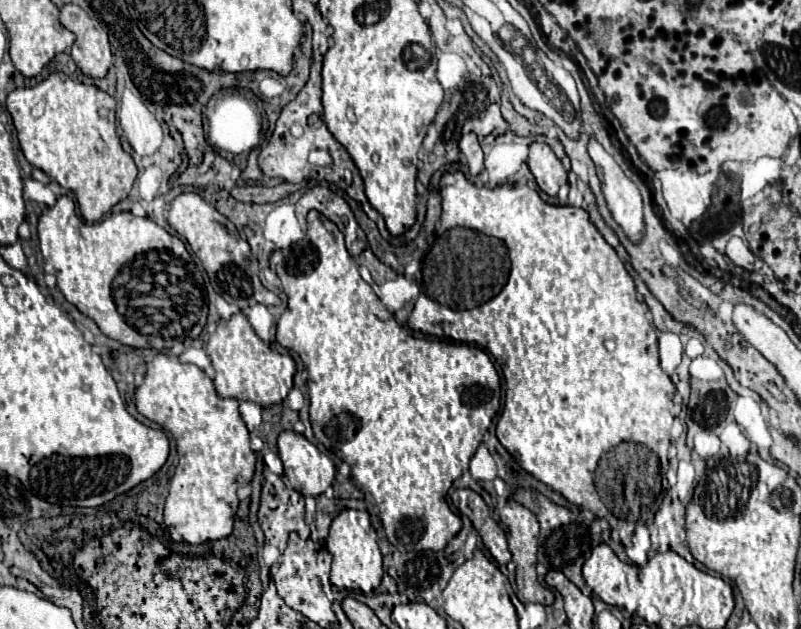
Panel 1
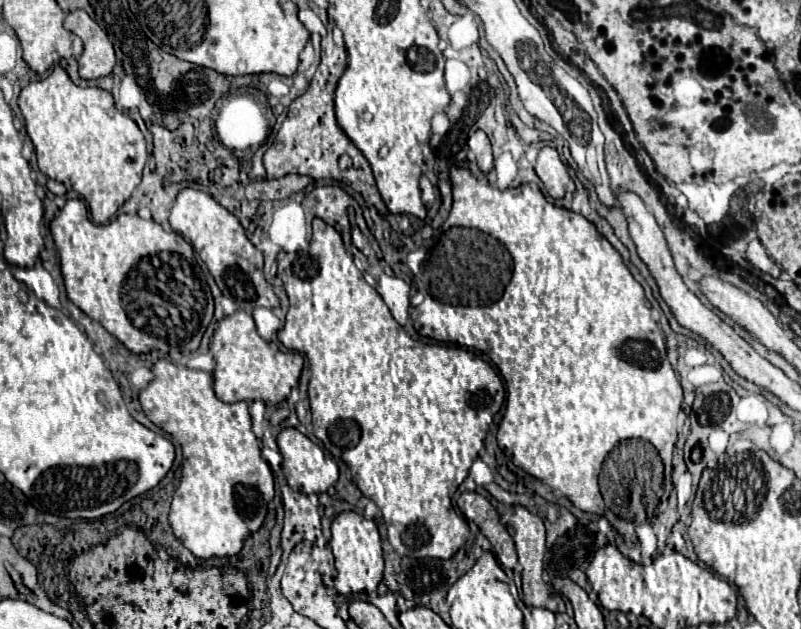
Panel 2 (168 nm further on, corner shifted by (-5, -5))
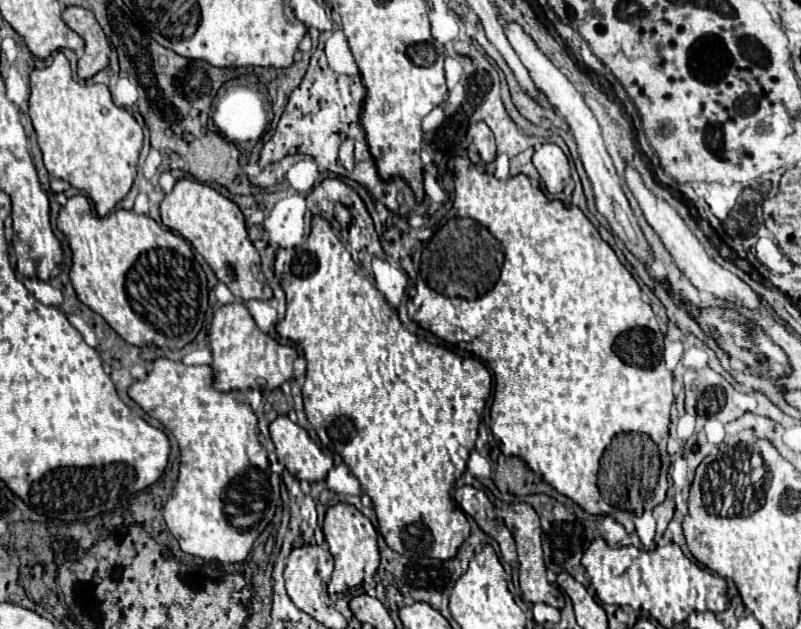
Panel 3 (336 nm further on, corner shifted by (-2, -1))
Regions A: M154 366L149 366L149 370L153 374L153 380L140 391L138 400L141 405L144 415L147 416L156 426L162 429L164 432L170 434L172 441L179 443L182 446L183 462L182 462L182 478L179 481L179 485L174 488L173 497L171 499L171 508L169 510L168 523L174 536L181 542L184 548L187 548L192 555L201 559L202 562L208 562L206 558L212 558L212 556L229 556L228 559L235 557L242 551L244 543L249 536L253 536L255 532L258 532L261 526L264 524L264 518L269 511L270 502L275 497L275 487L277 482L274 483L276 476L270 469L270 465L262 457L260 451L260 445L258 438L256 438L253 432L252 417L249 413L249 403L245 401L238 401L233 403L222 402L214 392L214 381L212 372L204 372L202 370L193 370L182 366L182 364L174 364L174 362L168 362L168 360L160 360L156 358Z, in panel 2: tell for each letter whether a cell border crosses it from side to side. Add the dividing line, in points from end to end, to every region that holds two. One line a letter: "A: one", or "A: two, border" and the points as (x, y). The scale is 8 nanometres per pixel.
A: one

